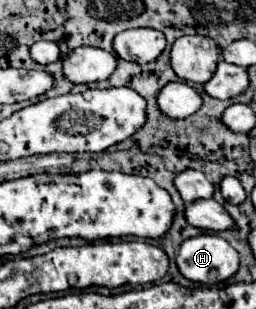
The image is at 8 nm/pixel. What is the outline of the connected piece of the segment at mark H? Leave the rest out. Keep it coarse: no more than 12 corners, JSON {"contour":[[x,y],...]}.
{"contour":[[220,235],[182,241],[176,265],[212,285],[238,271],[238,253]]}

